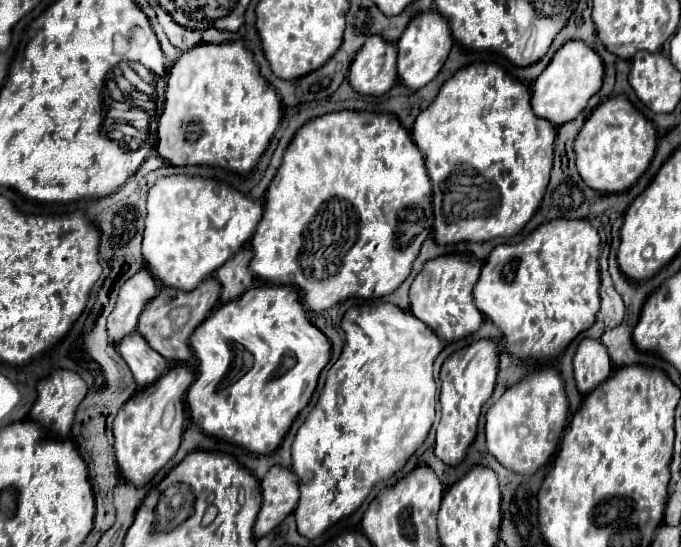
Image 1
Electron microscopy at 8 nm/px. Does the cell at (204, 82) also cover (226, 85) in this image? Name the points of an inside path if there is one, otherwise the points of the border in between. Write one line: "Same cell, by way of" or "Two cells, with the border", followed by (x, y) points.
Same cell, by way of (204, 80)

